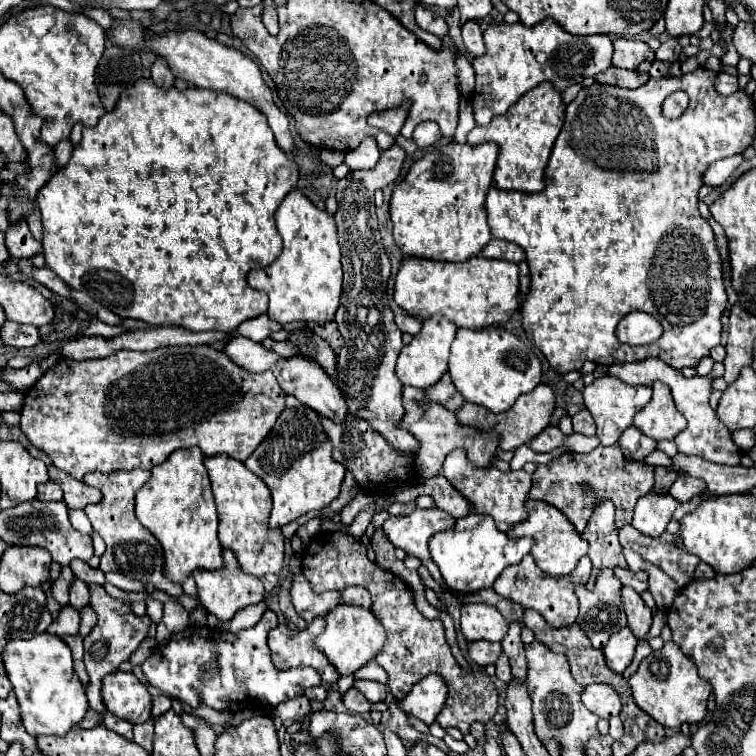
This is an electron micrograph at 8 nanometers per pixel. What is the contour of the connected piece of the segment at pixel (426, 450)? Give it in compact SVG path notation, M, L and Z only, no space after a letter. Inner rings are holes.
M404 386L402 403L406 410L406 414L402 418L402 428L412 432L412 436L420 442L420 450L416 454L416 470L422 478L432 478L432 476L440 474L442 462L452 450L464 450L466 458L478 468L492 466L492 460L496 458L496 450L499 446L497 434L458 426L454 412L444 410L444 406L436 406L434 402L428 402L428 398L424 398L424 392L420 388ZM418 402L424 402L424 406L418 406Z

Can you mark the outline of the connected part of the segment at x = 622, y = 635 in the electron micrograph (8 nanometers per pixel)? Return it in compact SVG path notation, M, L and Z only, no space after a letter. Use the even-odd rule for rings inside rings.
M622 628L620 632L612 634L612 638L608 640L608 644L604 646L604 658L606 658L606 664L622 674L628 664L632 662L634 658L634 650L636 650L636 644L638 644L638 638L628 630L628 628Z

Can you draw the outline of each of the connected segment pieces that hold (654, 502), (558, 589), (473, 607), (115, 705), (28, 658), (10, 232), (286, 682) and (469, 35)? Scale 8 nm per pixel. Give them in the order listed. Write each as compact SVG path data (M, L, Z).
M648 494L636 504L632 526L648 536L660 536L676 508L678 502L670 494Z
M526 554L522 558L520 566L508 566L508 570L504 570L504 574L500 574L500 578L496 578L496 586L492 586L492 588L498 594L502 594L502 596L506 596L506 598L510 598L514 602L518 602L520 606L536 610L554 628L564 628L564 626L572 626L576 622L576 616L578 616L578 598L574 594L574 586L588 582L590 570L592 570L590 558L584 556L574 572L556 578L556 576L550 576L550 574L542 572L536 566L534 558L530 554Z
M462 604L462 632L468 642L500 642L508 634L508 620L490 604Z
M116 670L104 676L102 702L106 706L106 712L128 720L130 724L142 724L152 718L150 692L132 672Z
M44 632L30 640L8 640L2 658L8 678L18 696L20 718L28 734L64 736L72 726L84 720L88 712L86 690L80 678L74 676L72 654L62 638Z
M18 220L10 224L10 228L6 230L6 244L14 258L30 258L36 252L42 252L42 246L32 236L26 220Z
M266 610L256 626L236 634L188 626L186 630L172 634L166 646L158 646L144 662L142 672L152 686L182 700L190 708L196 708L200 700L218 712L237 713L258 705L274 708L296 698L306 688L320 684L320 676L312 668L280 672L272 666L266 638L268 630L274 626L278 626L278 616L272 610Z
M466 22L462 26L462 38L464 38L464 46L472 56L480 56L484 54L484 40L482 40L482 30L476 22Z

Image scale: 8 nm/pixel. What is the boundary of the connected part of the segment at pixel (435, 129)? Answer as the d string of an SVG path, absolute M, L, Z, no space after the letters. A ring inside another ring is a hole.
M422 122L416 126L412 140L416 142L416 146L420 148L428 148L432 144L436 144L442 138L440 134L440 126L436 122Z

